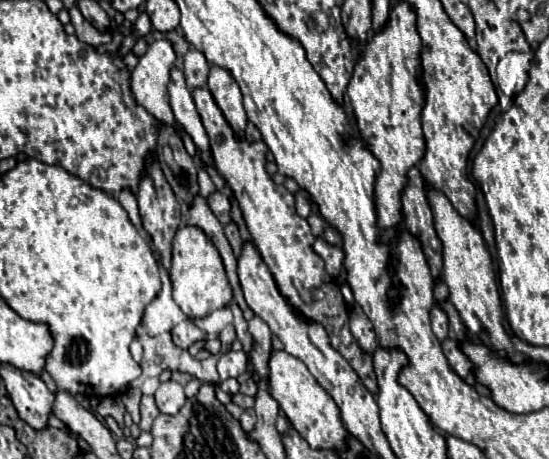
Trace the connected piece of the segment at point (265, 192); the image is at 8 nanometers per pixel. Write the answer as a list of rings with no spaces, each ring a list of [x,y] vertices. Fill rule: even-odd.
[[[207,88],[193,90],[193,100],[197,106],[197,112],[203,120],[203,126],[207,130],[209,142],[211,142],[211,154],[215,160],[215,168],[225,178],[227,186],[233,192],[233,198],[237,200],[243,220],[251,232],[253,244],[259,250],[263,262],[269,266],[271,274],[275,276],[275,282],[283,296],[287,296],[289,304],[297,308],[303,316],[311,318],[313,322],[321,324],[329,338],[331,346],[343,354],[343,358],[351,364],[351,368],[357,372],[361,382],[369,392],[377,392],[377,376],[373,372],[373,360],[371,354],[363,352],[357,342],[353,340],[349,332],[349,316],[347,316],[347,304],[339,294],[339,288],[335,286],[333,278],[325,272],[323,260],[313,252],[311,244],[315,242],[309,224],[305,218],[297,216],[293,196],[287,192],[285,186],[273,184],[271,176],[265,170],[265,152],[267,146],[263,142],[245,142],[241,140],[229,122],[225,120],[223,112],[219,110],[217,102],[213,100],[211,92]],[[343,312],[345,312],[345,338],[343,338]]]

